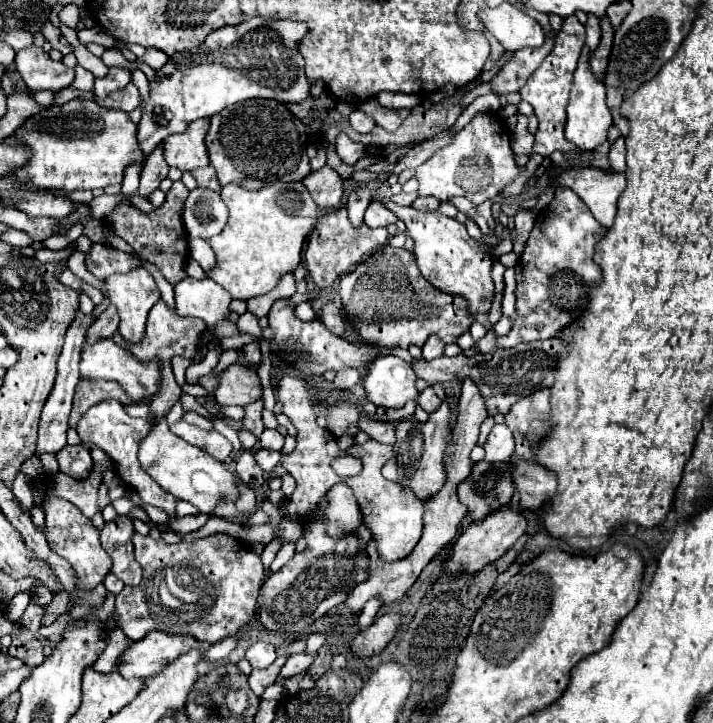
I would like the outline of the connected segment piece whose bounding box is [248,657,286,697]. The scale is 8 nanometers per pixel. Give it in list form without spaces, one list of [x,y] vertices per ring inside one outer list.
[[[278,657],[270,667],[266,667],[264,671],[260,669],[254,669],[252,673],[250,673],[250,677],[248,677],[248,685],[250,685],[250,689],[254,691],[254,695],[256,697],[260,697],[262,693],[264,693],[264,689],[268,687],[268,685],[272,685],[276,679],[278,679],[278,675],[280,675],[280,669],[282,669],[282,665],[284,665],[284,657]]]

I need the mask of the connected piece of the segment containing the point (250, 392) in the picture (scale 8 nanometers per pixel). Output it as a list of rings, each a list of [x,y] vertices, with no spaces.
[[[234,363],[220,375],[220,385],[216,387],[214,395],[220,405],[246,407],[262,399],[262,383],[256,369]]]

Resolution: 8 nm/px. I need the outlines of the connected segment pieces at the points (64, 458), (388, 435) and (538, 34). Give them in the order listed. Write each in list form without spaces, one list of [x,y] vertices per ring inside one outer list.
[[[66,445],[64,449],[60,449],[60,453],[56,455],[56,461],[58,461],[58,469],[60,473],[66,473],[74,479],[82,479],[82,477],[88,477],[94,463],[92,463],[92,457],[90,457],[90,449],[86,445]]]
[[[360,417],[358,429],[364,431],[370,439],[374,439],[378,443],[394,445],[394,423],[390,423],[390,421],[376,421],[376,419],[368,419],[368,417]]]
[[[506,1],[494,9],[480,11],[480,21],[506,51],[518,51],[522,47],[542,47],[544,43],[544,33],[538,21]]]

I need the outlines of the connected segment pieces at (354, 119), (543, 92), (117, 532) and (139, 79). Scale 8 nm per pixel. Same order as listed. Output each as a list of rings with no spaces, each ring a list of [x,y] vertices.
[[[356,109],[348,119],[350,119],[350,125],[352,125],[358,133],[370,133],[370,131],[376,127],[374,119],[368,117],[368,115],[366,115],[364,111],[360,111],[360,109]]]
[[[574,15],[566,17],[562,29],[556,33],[556,43],[554,43],[552,53],[530,75],[530,79],[526,81],[526,85],[520,91],[522,99],[534,107],[534,115],[538,117],[538,131],[534,135],[536,137],[534,153],[540,153],[542,157],[552,155],[554,151],[562,151],[562,153],[578,151],[576,145],[570,145],[570,141],[566,141],[564,127],[566,127],[566,103],[568,103],[568,95],[570,95],[570,87],[572,87],[572,73],[576,69],[580,51],[584,47],[584,39],[586,39],[584,25]]]
[[[120,515],[114,521],[106,523],[100,531],[102,547],[112,559],[112,573],[126,585],[138,585],[142,581],[142,567],[134,559],[132,535],[132,519],[126,515]]]
[[[138,69],[133,70],[131,73],[132,73],[132,83],[134,83],[138,88],[140,96],[142,98],[141,107],[143,110],[144,105],[146,104],[146,101],[148,101],[148,97],[149,97],[148,79],[144,75],[144,73],[142,73],[142,71]]]

